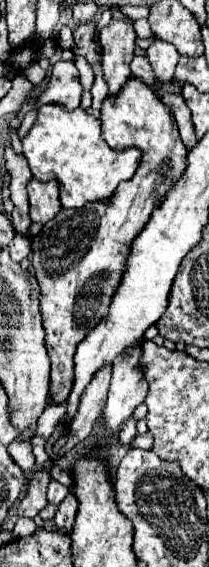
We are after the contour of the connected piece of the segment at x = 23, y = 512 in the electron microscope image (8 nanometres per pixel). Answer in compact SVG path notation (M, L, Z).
M33 469L31 471L31 479L27 483L25 497L21 499L21 503L17 507L19 517L33 519L35 515L39 515L39 511L47 505L45 491L47 491L49 481L51 481L51 475L49 475L47 469Z

